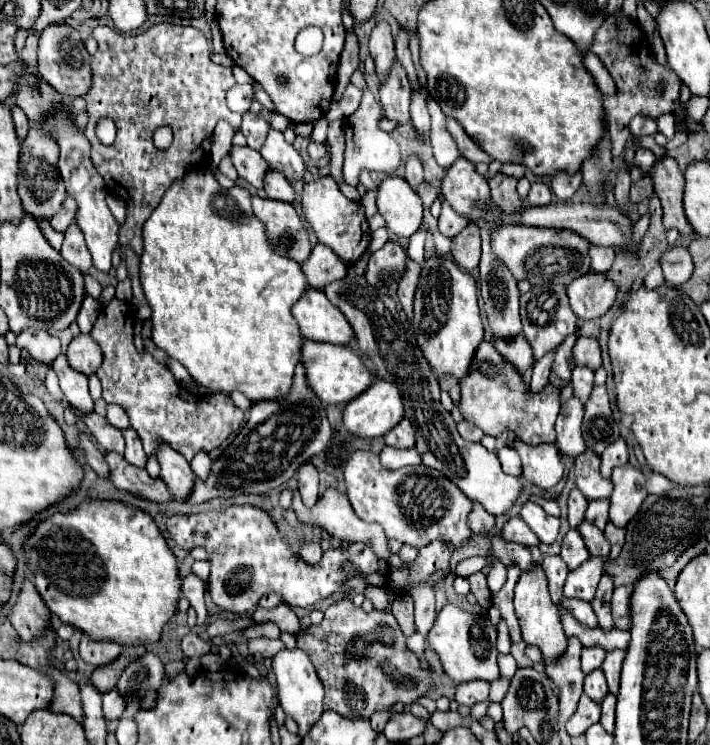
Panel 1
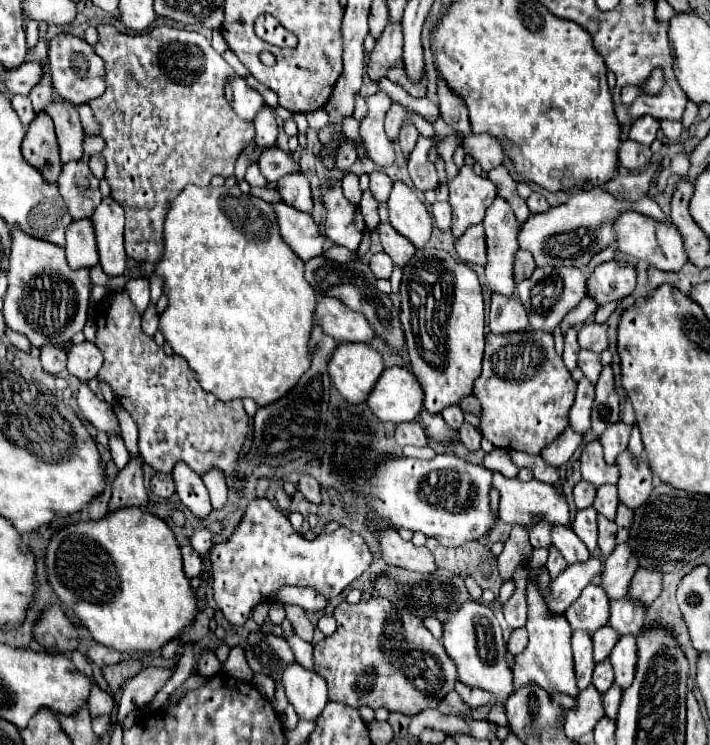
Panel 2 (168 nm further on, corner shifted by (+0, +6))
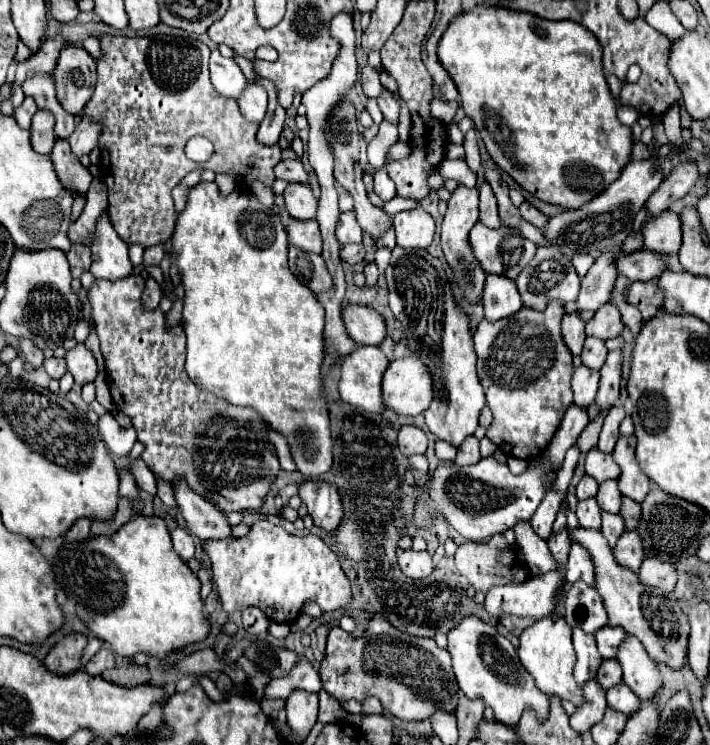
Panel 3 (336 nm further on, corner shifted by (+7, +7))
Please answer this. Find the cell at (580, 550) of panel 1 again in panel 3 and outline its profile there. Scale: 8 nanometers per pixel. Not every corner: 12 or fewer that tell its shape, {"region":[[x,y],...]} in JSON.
{"region":[[595,498],[581,500],[581,528],[601,528],[601,508]]}

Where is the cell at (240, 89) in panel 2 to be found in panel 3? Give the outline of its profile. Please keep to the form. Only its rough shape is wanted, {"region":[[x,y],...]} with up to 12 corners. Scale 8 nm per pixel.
{"region":[[211,52],[211,82],[219,94],[239,98],[247,80],[233,58]]}

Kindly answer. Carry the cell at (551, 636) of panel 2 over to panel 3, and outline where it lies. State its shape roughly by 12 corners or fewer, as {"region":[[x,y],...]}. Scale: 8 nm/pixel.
{"region":[[541,618],[517,648],[539,690],[581,706],[565,618]]}

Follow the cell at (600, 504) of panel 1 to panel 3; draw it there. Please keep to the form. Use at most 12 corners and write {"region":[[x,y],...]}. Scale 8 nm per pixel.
{"region":[[617,480],[599,486],[597,502],[601,510],[619,514],[621,492]]}

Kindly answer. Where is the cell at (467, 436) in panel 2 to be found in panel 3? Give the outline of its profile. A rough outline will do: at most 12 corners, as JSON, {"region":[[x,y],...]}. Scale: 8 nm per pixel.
{"region":[[469,436],[453,464],[477,464],[481,460],[479,440]]}

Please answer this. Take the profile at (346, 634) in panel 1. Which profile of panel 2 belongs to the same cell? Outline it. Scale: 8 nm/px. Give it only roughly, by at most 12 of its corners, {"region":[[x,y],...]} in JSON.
{"region":[[382,597],[334,609],[314,645],[330,701],[416,715],[456,665]]}

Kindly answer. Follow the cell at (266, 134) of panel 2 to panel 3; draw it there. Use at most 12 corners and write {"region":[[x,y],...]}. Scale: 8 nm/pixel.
{"region":[[247,82],[239,102],[247,120],[261,122],[267,112],[267,92]]}

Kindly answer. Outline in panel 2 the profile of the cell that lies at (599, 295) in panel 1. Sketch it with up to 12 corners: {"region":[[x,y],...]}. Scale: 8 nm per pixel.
{"region":[[614,259],[588,275],[586,295],[606,305],[630,295],[634,265]]}

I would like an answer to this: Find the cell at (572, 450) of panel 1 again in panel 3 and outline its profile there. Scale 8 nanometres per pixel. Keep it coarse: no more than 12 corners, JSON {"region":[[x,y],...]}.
{"region":[[575,368],[575,404],[589,406],[597,394],[599,372]]}

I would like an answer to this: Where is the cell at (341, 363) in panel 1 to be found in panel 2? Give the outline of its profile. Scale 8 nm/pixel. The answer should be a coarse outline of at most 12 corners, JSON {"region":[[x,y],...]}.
{"region":[[338,343],[330,381],[348,403],[366,401],[382,355],[366,343]]}

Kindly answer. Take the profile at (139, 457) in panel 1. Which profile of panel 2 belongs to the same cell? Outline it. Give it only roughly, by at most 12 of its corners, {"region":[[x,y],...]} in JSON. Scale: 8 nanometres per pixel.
{"region":[[130,457],[112,483],[108,511],[148,505],[144,461]]}

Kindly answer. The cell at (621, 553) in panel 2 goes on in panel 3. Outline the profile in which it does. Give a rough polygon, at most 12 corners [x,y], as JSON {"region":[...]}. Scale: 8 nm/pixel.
{"region":[[627,530],[613,548],[617,562],[637,572],[645,548],[637,530]]}

